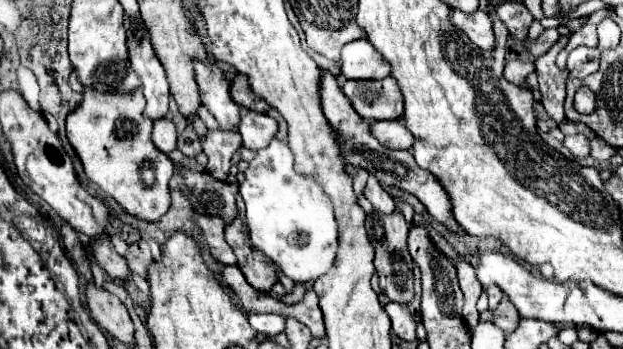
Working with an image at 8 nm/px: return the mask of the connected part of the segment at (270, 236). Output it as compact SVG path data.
M272 139L268 147L256 151L244 175L240 195L246 203L254 247L266 253L296 283L308 283L324 275L332 267L338 249L338 226L332 203L312 179L294 171L290 147Z

